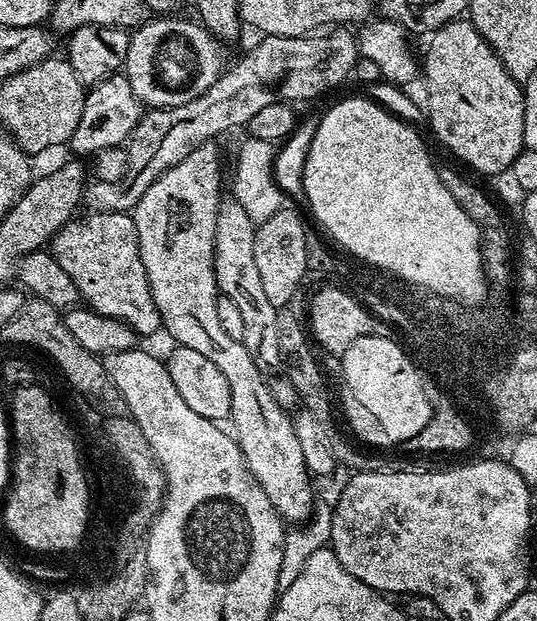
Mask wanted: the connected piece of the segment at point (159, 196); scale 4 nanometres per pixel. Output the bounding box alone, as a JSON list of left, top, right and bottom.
[132,141,315,523]

